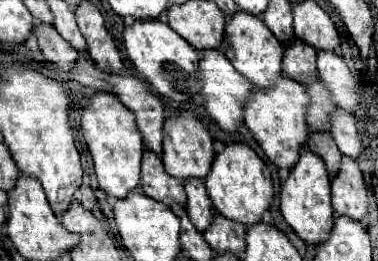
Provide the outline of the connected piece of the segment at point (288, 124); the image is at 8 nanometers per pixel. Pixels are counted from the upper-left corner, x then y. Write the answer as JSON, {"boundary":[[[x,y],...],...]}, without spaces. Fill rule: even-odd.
{"boundary":[[[282,77],[276,81],[276,87],[270,91],[254,91],[248,97],[248,103],[244,107],[244,121],[250,129],[256,143],[262,147],[266,157],[278,167],[278,169],[292,169],[300,157],[300,149],[306,145],[308,139],[308,123],[306,123],[306,107],[310,99],[306,93],[306,87]]]}

